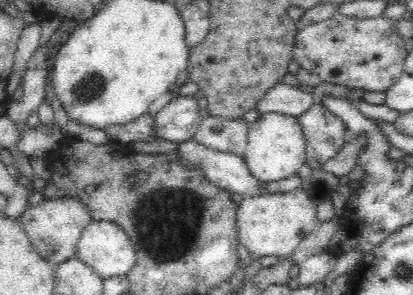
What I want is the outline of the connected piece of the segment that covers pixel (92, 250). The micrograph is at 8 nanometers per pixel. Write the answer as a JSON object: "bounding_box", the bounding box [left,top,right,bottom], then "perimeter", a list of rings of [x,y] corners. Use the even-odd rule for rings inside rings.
{"bounding_box":[75,221,135,279],"perimeter":[[[92,221],[81,233],[75,256],[103,279],[126,276],[135,266],[130,238],[111,221]]]}

